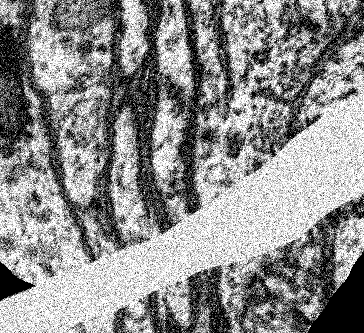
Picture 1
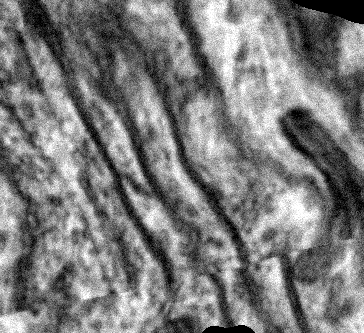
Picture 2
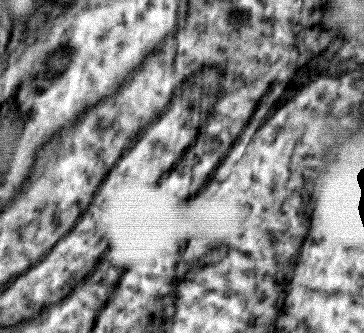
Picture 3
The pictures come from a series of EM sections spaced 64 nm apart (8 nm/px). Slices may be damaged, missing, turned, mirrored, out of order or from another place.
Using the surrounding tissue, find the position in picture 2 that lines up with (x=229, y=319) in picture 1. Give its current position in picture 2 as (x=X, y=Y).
(x=29, y=27)

